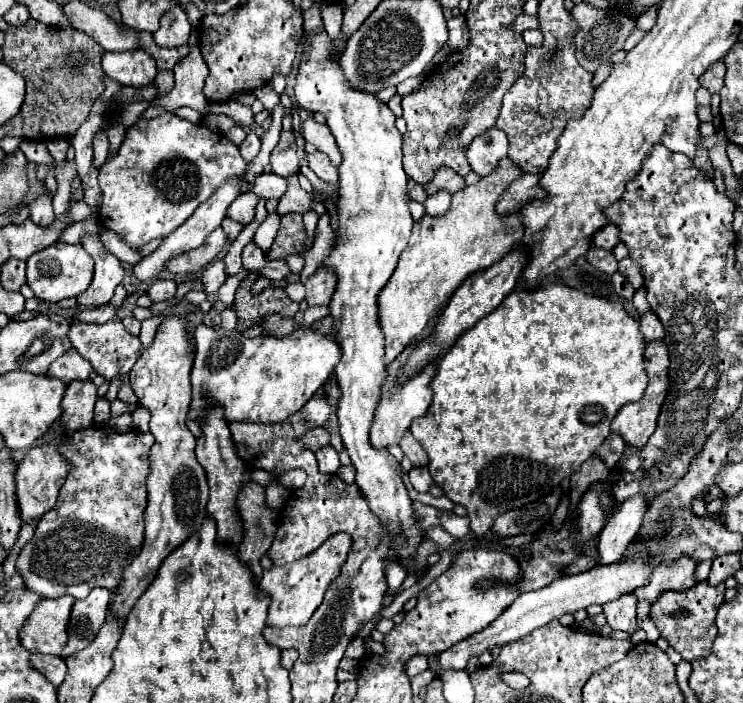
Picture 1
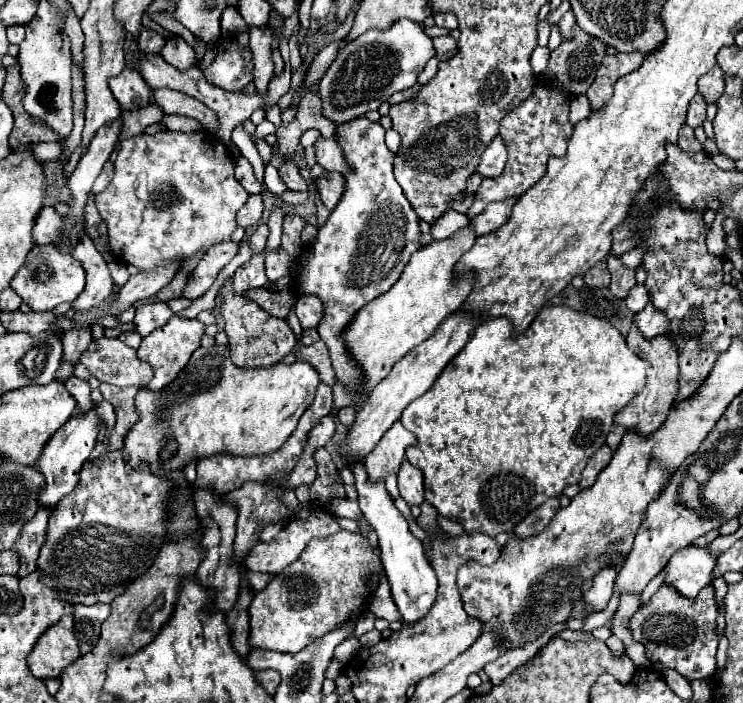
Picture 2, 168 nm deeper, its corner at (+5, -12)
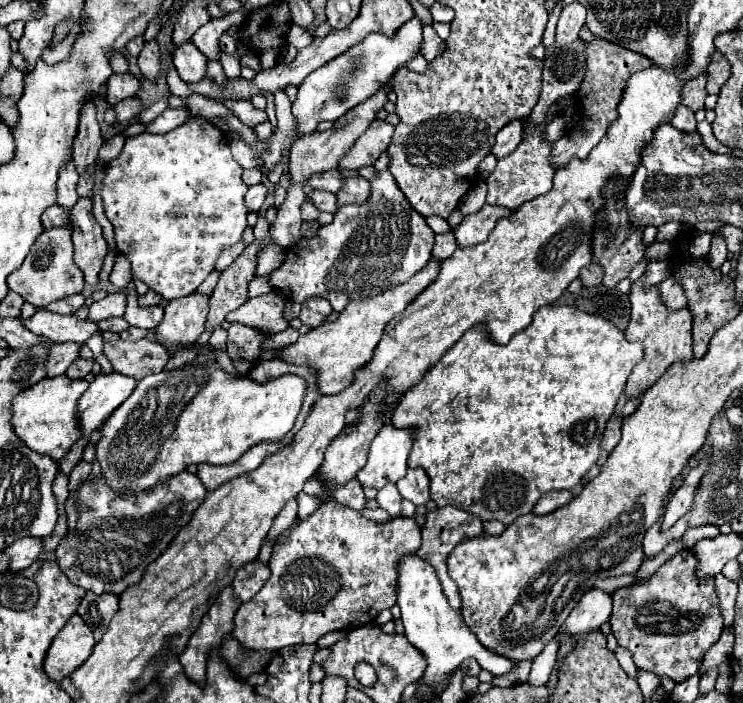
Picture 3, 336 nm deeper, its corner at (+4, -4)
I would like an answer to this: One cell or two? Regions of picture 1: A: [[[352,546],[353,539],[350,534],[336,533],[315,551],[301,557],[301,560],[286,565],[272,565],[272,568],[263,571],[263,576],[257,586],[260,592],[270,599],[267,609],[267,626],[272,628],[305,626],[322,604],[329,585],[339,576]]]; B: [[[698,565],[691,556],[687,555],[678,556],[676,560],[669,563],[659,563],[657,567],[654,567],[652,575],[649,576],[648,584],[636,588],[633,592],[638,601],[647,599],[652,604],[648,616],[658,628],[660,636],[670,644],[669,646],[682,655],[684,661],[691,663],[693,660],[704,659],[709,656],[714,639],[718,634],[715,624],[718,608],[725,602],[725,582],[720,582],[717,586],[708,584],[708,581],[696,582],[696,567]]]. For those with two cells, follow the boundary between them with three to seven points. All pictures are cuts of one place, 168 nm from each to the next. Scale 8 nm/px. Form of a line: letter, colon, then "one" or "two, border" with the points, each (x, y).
A: one
B: two, border (697, 582), (681, 591), (664, 591), (651, 603)

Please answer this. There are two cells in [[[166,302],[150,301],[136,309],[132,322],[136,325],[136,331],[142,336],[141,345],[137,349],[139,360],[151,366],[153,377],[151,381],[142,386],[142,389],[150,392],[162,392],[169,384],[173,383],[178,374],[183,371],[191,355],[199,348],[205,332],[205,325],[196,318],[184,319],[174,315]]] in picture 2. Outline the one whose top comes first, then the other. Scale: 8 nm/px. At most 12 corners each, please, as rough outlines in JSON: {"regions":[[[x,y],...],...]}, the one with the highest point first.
{"regions":[[[166,302],[136,309],[132,322],[140,336],[162,328],[174,316]],[[174,315],[137,349],[162,392],[199,348],[205,325]]]}

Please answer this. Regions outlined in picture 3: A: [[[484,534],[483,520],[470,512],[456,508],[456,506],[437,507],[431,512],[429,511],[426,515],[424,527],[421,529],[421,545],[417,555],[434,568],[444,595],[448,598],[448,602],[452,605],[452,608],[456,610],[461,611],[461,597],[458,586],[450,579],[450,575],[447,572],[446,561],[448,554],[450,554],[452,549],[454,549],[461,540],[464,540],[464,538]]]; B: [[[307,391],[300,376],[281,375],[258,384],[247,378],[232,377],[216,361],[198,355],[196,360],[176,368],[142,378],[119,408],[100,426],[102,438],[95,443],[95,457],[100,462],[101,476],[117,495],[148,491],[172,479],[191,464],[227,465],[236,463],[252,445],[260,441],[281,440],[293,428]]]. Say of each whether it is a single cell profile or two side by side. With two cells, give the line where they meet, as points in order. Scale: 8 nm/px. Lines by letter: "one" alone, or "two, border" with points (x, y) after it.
A: one
B: one

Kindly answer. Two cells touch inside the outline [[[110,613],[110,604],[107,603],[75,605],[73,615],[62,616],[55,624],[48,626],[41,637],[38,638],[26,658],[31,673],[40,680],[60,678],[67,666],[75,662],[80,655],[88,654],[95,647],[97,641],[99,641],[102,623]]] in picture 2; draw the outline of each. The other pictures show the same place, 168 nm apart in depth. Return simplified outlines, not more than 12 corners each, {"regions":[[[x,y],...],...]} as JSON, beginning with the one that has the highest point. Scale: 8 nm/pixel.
{"regions":[[[110,604],[74,606],[80,655],[99,641]],[[74,618],[44,630],[26,660],[44,680],[79,657]]]}

